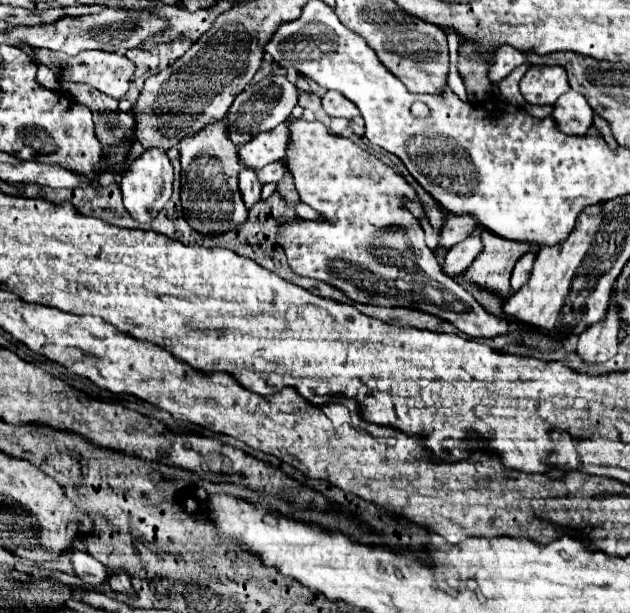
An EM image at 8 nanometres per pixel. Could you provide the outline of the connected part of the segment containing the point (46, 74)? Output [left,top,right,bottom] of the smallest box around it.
[36,65,61,91]

